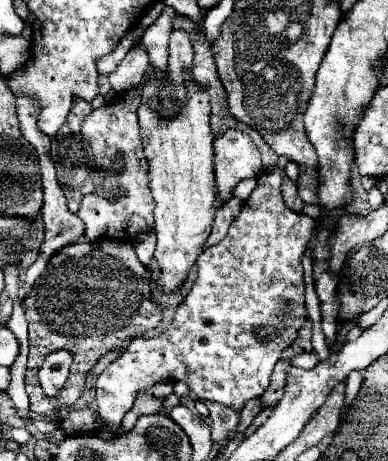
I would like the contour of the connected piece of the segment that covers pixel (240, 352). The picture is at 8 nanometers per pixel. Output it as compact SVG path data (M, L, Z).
M279 158L273 168L257 176L257 188L231 222L227 236L197 258L197 280L175 310L171 326L155 338L133 338L129 348L99 374L97 404L99 416L103 418L103 428L97 430L99 438L115 438L123 414L133 406L137 390L147 390L161 380L183 380L199 400L219 402L235 410L243 410L247 400L267 390L275 362L281 358L281 352L295 342L303 318L307 316L301 256L315 230L313 218L289 210L283 200L281 184L287 162L289 160Z

